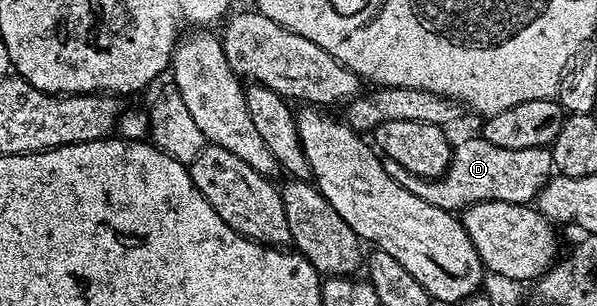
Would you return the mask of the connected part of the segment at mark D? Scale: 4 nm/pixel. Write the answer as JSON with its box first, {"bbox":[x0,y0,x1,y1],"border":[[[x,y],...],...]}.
{"bbox":[383,138,553,213],"border":[[[482,138],[463,140],[454,145],[451,161],[446,172],[433,180],[413,174],[392,160],[383,160],[383,169],[397,186],[405,186],[409,194],[417,194],[429,206],[437,206],[446,212],[458,213],[470,204],[480,204],[496,200],[510,204],[530,205],[538,197],[539,191],[553,175],[550,147],[529,148],[523,150],[505,150],[493,146]]]}

